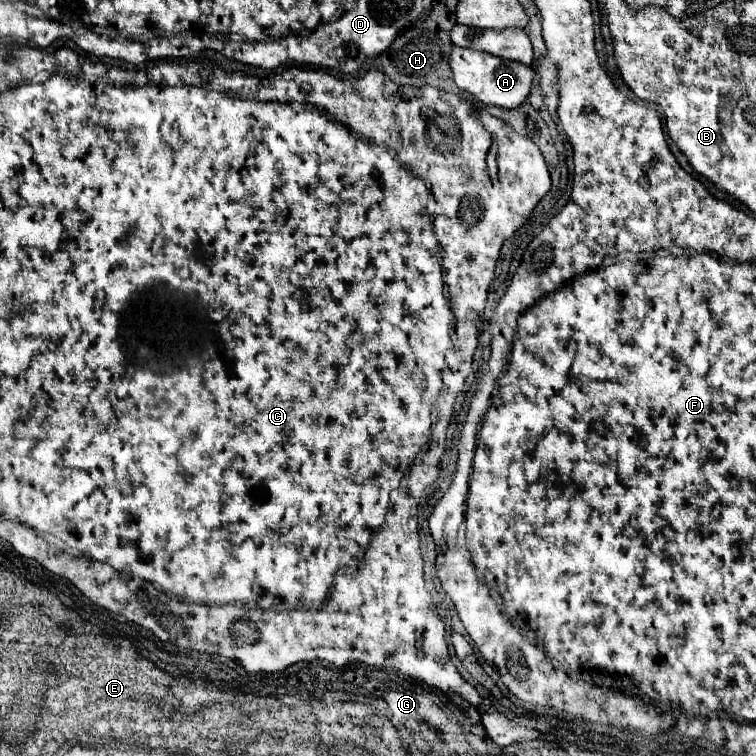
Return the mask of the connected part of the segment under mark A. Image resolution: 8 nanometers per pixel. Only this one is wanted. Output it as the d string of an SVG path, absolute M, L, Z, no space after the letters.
M454 48L452 58L450 58L450 66L452 66L452 76L454 76L456 86L460 90L470 92L472 96L476 96L484 104L512 110L512 108L518 108L530 96L534 70L526 64L496 58L492 54L470 50L470 48Z

